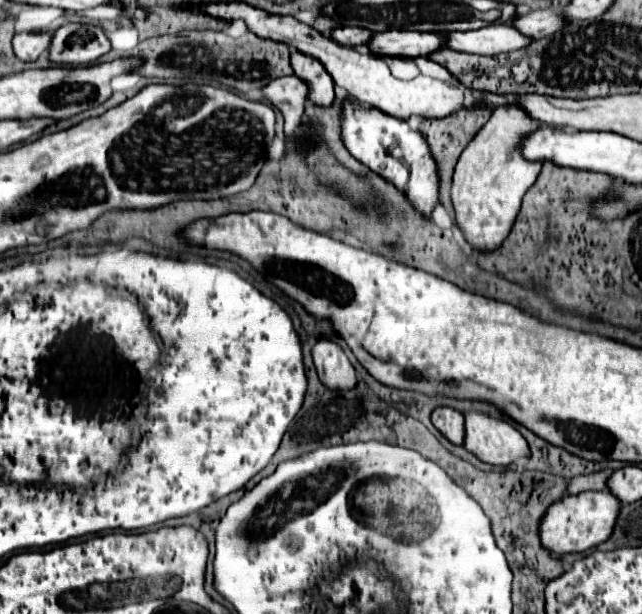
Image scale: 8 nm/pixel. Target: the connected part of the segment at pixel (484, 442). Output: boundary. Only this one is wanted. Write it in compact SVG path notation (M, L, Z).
M467 413L465 431L465 449L483 463L507 467L531 455L523 435L503 419L493 419L485 413Z

